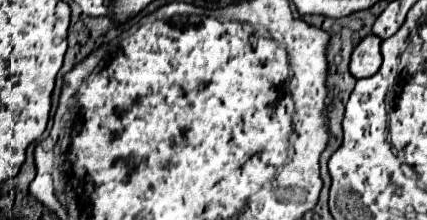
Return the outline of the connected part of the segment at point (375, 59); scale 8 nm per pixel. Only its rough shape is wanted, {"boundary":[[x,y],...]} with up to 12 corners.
{"boundary":[[367,35],[351,53],[349,73],[371,77],[381,67],[381,39]]}

